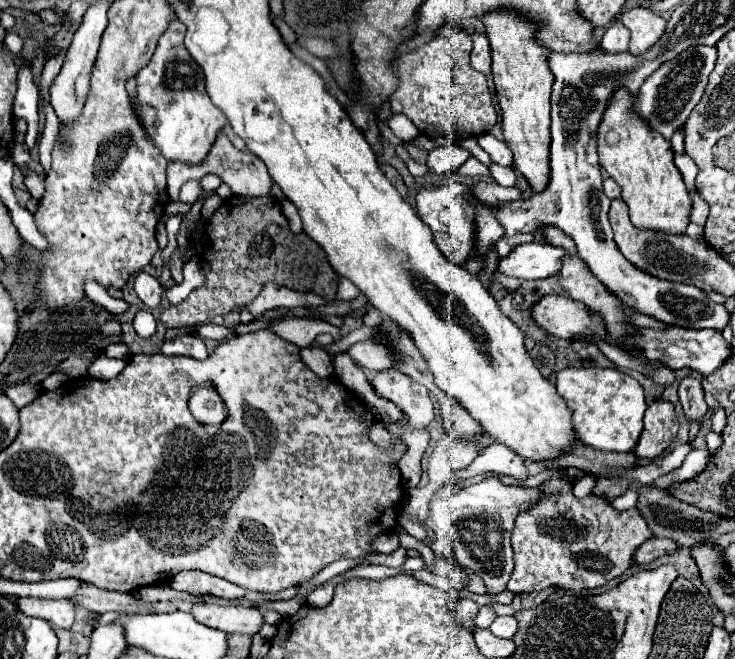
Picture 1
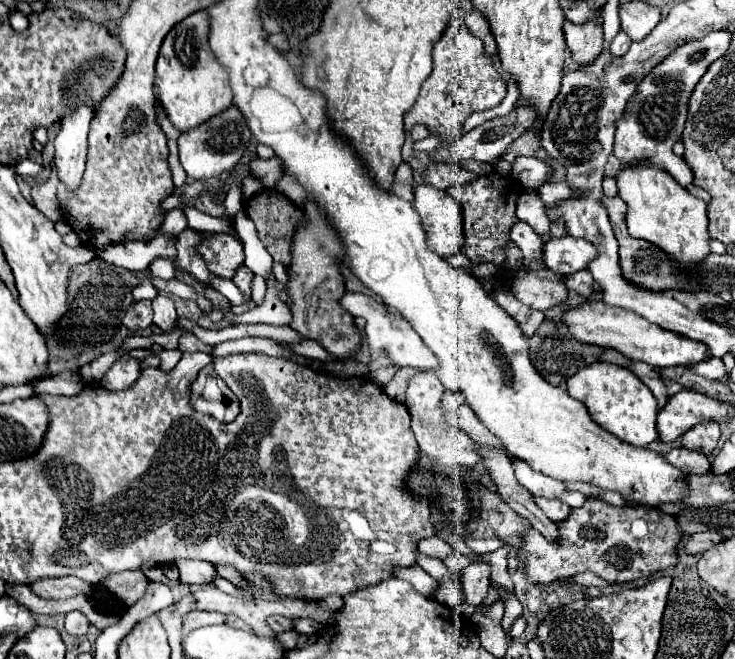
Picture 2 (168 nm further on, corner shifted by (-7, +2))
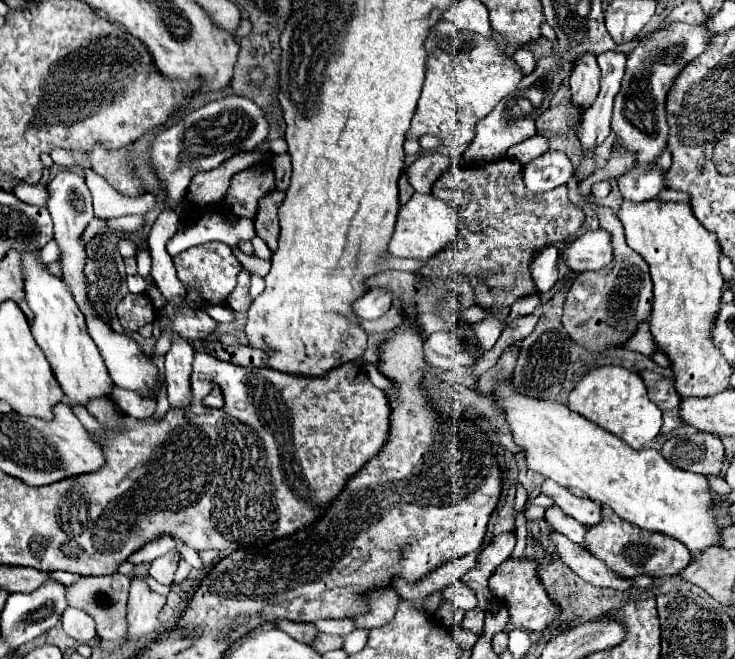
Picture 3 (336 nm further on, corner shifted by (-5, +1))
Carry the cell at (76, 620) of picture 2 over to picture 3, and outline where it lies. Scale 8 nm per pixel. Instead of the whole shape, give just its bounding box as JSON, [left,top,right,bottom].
[62,607,96,643]

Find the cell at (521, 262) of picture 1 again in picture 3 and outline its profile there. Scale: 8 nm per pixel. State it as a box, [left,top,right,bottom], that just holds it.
[562,229,612,273]

